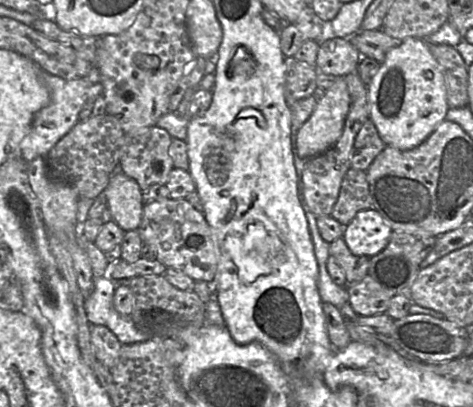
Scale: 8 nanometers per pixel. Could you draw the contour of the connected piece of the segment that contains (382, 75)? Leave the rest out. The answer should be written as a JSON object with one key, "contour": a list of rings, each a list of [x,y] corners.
{"contour":[[[408,37],[391,48],[380,65],[376,74],[367,85],[370,119],[387,146],[399,150],[410,150],[423,143],[446,120],[449,109],[447,104],[446,88],[441,66],[438,64],[429,49],[426,40]]]}

